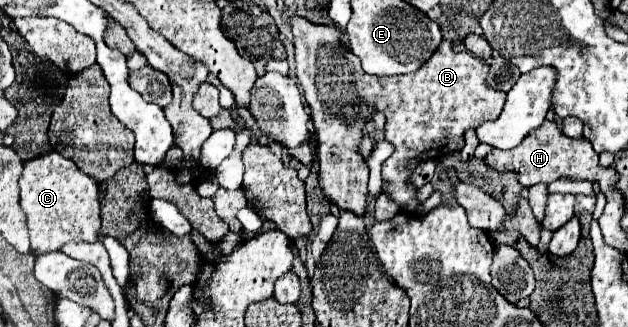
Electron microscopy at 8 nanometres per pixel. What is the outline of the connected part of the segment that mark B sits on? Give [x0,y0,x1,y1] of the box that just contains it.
[292,16,506,214]

